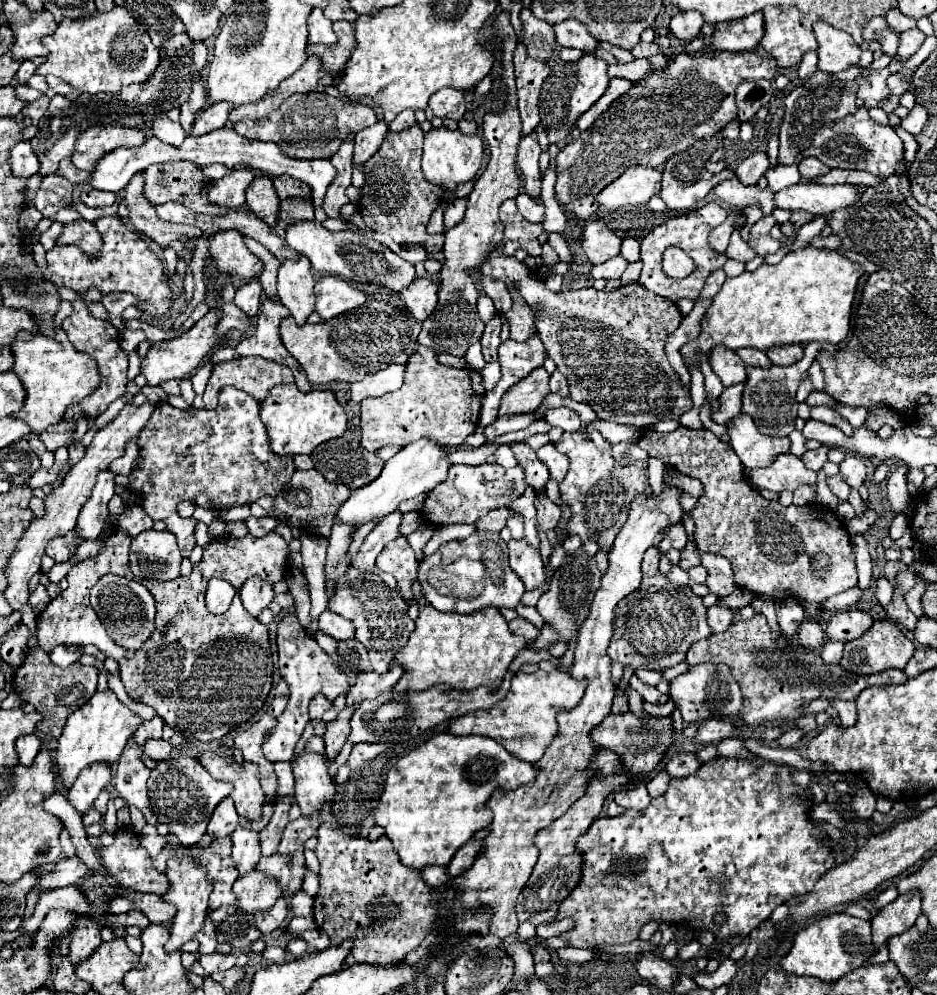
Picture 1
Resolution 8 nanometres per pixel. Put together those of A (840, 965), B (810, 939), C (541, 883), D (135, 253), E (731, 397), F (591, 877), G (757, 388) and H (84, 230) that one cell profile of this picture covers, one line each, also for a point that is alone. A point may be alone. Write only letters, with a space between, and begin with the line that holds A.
A B
C
D
E
F
G
H

